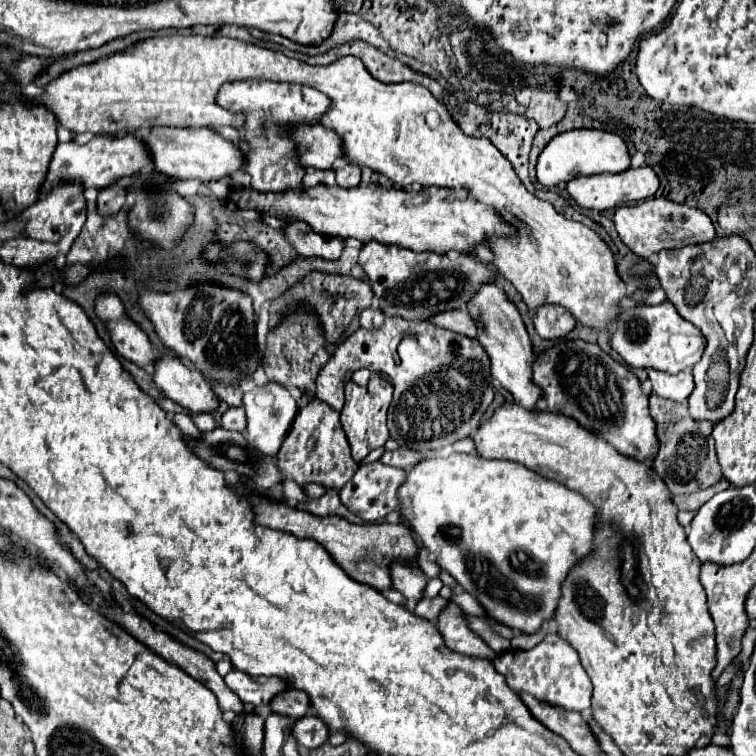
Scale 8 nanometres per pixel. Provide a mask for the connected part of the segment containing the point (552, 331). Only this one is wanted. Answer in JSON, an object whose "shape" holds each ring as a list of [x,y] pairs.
{"shape":[[[542,305],[534,313],[534,327],[542,339],[562,339],[570,331],[574,331],[576,321],[558,305]]]}

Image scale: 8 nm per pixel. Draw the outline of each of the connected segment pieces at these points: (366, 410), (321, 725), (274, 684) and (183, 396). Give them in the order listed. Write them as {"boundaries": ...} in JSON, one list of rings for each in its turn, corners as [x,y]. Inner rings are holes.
{"boundaries":[[[[372,373],[366,387],[360,387],[354,381],[346,383],[346,403],[340,413],[340,421],[346,431],[348,443],[352,447],[352,457],[356,463],[360,463],[372,449],[384,447],[384,443],[388,441],[390,435],[386,427],[386,411],[390,401],[392,401],[392,385],[378,373]]],[[[308,713],[306,717],[298,719],[294,725],[294,737],[302,747],[308,749],[316,749],[318,745],[326,743],[330,737],[330,729],[328,725],[318,719],[314,713]]],[[[232,669],[226,675],[226,685],[242,699],[244,705],[252,707],[268,705],[276,693],[288,689],[286,681],[278,681],[278,677],[250,677],[238,669]]],[[[170,355],[154,365],[154,383],[166,397],[190,413],[212,413],[220,405],[220,397],[202,373],[186,367],[180,359]]]]}

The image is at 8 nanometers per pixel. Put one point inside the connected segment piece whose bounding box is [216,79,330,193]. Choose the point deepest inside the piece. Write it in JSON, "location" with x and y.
{"location":[270,110]}

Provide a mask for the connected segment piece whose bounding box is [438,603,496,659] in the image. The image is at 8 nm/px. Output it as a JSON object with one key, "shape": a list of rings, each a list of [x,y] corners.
{"shape":[[[448,603],[448,609],[444,611],[444,615],[438,621],[438,629],[446,641],[446,645],[450,645],[452,651],[460,651],[466,655],[474,655],[474,657],[482,657],[482,659],[492,659],[496,657],[492,653],[492,649],[486,647],[486,643],[476,637],[474,633],[470,633],[470,629],[466,629],[466,621],[464,621],[464,613],[460,607],[456,607],[454,603]]]}

